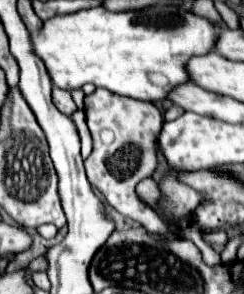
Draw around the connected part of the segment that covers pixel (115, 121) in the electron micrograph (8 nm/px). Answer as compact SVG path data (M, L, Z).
M97 88L91 96L85 96L85 116L93 136L93 152L85 160L89 182L103 192L105 202L109 206L113 206L123 216L129 216L139 224L143 224L147 232L175 236L175 232L171 232L163 224L157 212L153 212L135 196L135 186L143 178L153 176L159 162L157 136L163 126L161 110L153 102L141 102L141 100L117 96L105 88Z

